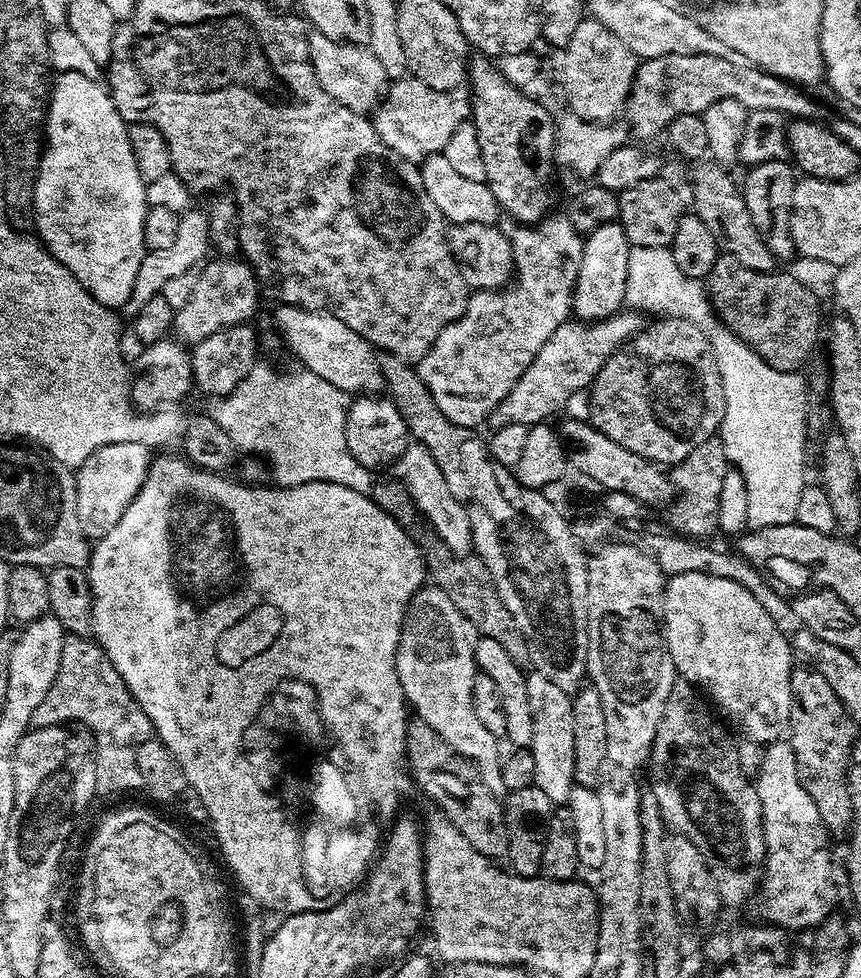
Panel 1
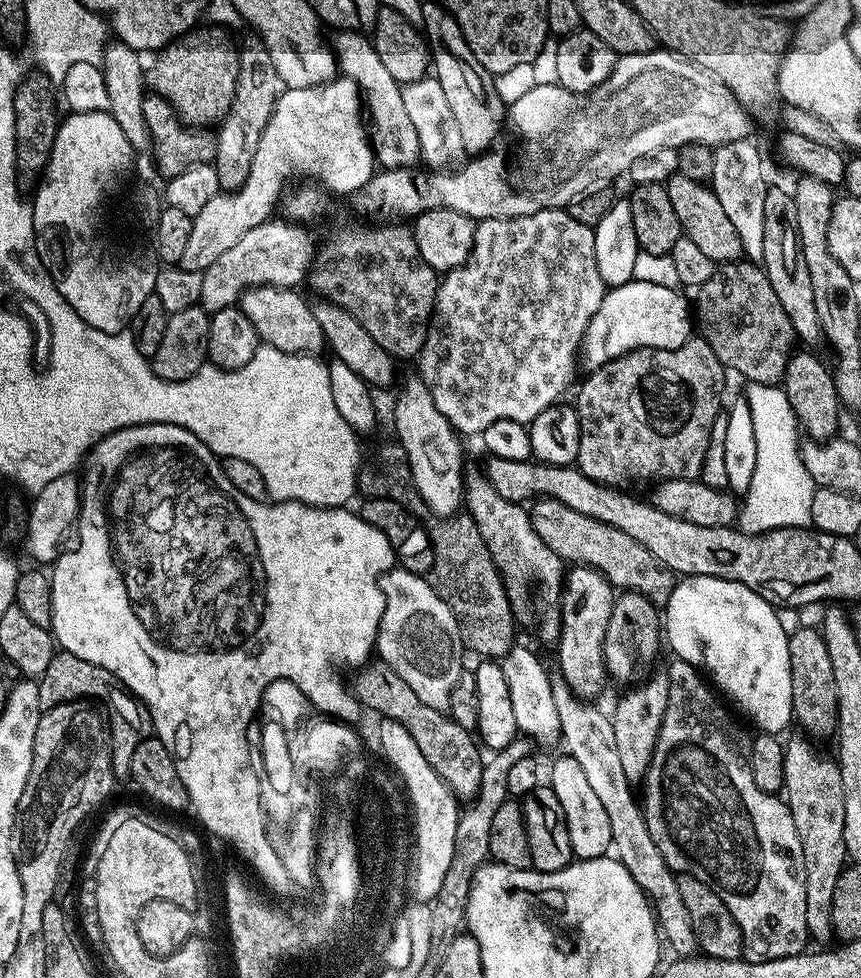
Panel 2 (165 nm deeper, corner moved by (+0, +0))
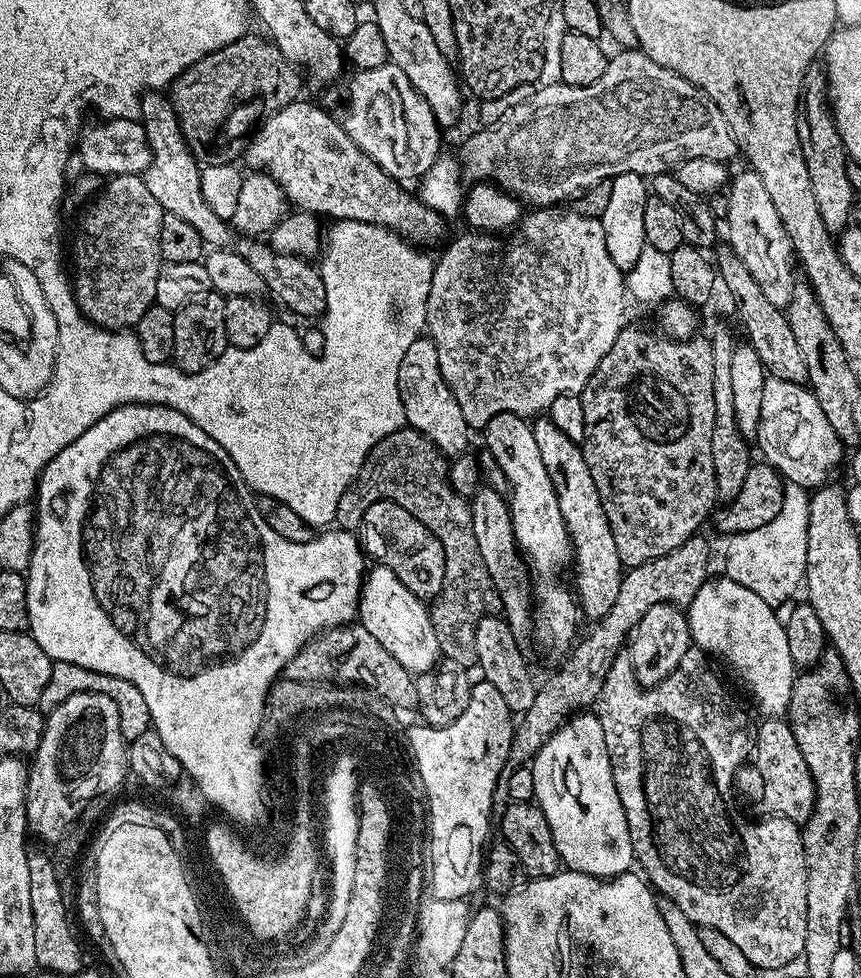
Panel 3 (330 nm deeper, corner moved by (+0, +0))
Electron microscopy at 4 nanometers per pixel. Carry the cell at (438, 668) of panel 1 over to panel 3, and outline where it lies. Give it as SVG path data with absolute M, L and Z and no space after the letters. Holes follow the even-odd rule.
M376 564L366 572L363 589L360 593L360 607L358 609L359 623L363 624L386 650L408 672L419 674L431 672L441 663L438 634L434 634L434 626L430 615L430 608L425 601L418 599L386 566Z

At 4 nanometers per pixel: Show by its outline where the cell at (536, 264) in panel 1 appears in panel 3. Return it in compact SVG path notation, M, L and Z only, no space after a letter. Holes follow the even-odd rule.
M540 206L529 212L532 213L529 216L527 213L515 225L514 230L507 234L468 234L472 236L458 237L435 261L429 300L426 302L426 335L438 350L438 366L442 370L442 378L446 386L450 386L458 406L462 409L462 418L466 418L469 429L472 430L483 429L498 414L507 412L515 416L536 418L547 413L554 398L583 393L586 382L590 382L594 370L598 370L599 362L614 346L615 339L626 324L626 276L618 266L614 266L614 258L610 258L610 250L606 250L606 234L602 222L586 218L564 206Z

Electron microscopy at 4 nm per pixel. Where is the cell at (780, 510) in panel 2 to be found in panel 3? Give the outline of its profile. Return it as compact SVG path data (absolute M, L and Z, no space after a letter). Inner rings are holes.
M785 483L782 510L778 518L758 530L738 532L727 537L728 549L724 552L724 572L727 579L754 590L762 602L779 606L784 604L796 591L801 591L806 580L808 563L808 519L810 518L809 493L797 484Z

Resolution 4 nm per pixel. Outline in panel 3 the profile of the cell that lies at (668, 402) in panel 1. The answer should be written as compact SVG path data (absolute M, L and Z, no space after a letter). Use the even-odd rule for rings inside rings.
M627 325L599 362L590 382L586 382L582 410L586 414L582 441L586 466L590 466L594 486L598 486L598 498L602 498L602 510L606 510L610 534L614 534L618 558L625 569L662 558L662 554L678 550L691 536L697 535L704 519L713 515L718 504L710 450L716 411L714 356L707 337L675 341L657 331Z

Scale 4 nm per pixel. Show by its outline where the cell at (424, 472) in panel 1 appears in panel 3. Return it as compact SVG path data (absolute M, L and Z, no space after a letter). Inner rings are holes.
M420 335L407 347L398 371L398 393L402 398L407 427L422 433L445 458L455 458L469 451L468 423L466 418L462 418L462 409L450 386L446 386L442 378L442 370L438 366L438 350L427 335Z

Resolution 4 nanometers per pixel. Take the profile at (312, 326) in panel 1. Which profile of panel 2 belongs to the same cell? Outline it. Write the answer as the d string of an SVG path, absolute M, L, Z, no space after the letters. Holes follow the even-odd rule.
M263 284L257 288L248 288L241 294L238 306L254 322L254 330L264 344L274 346L283 352L299 352L317 355L325 347L324 334L318 320L312 313L312 304L299 296L299 291L291 288L275 288Z

